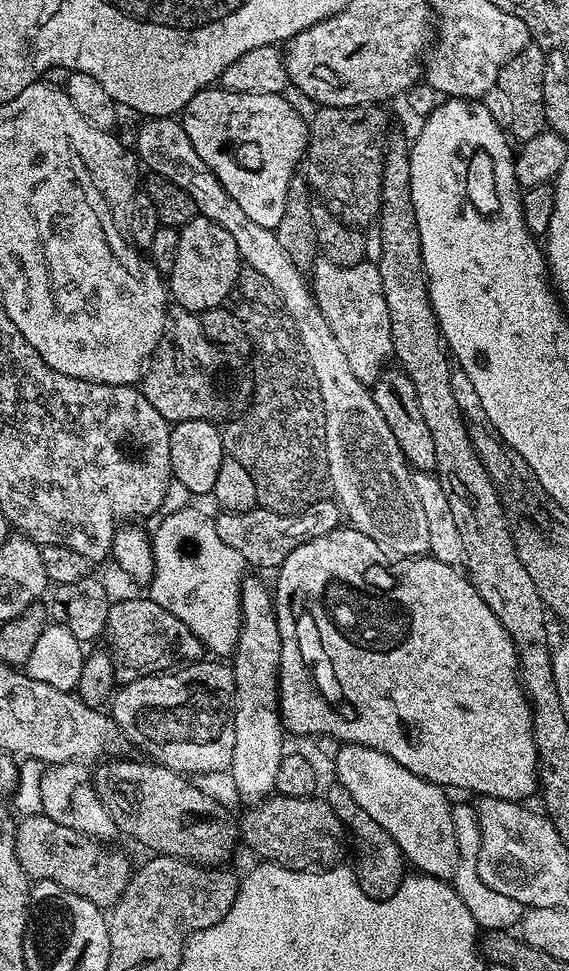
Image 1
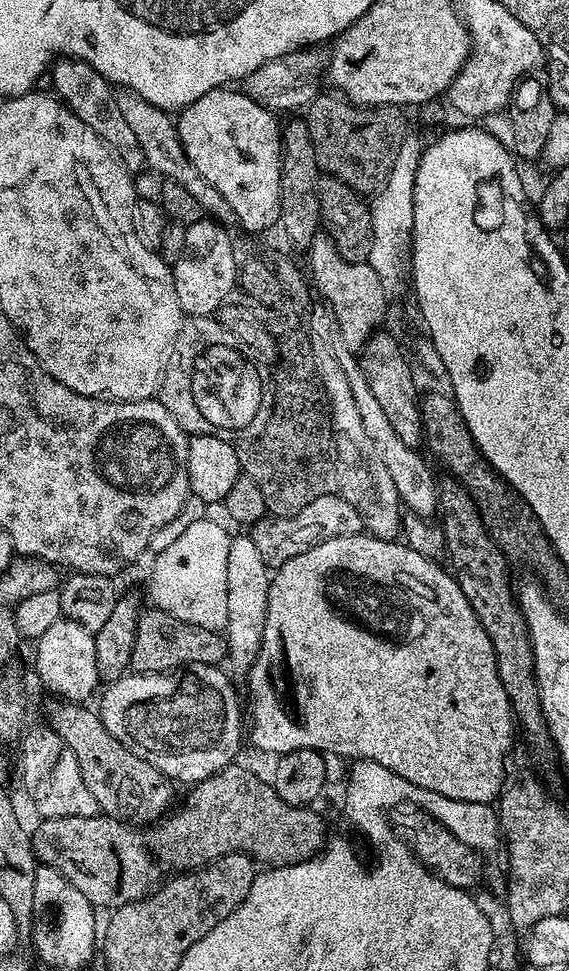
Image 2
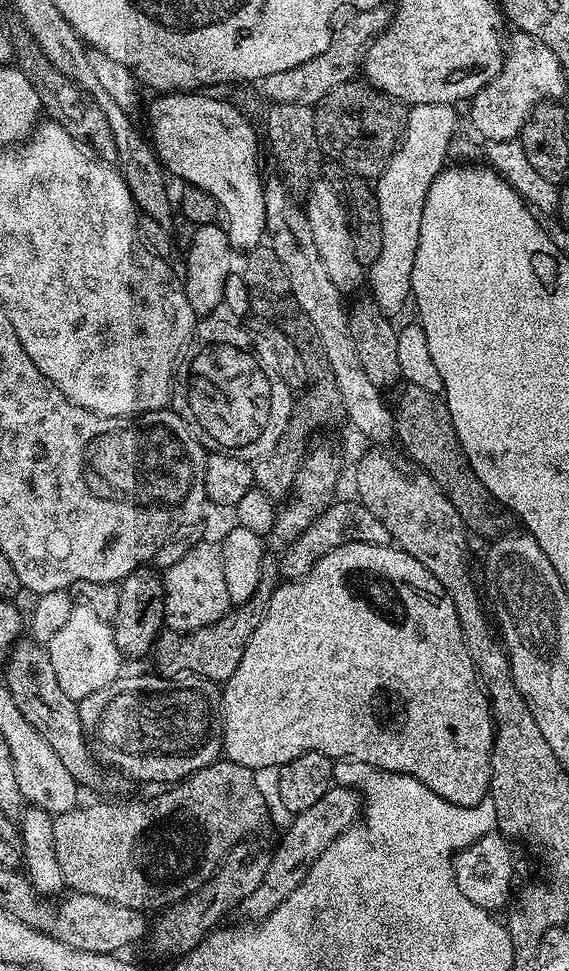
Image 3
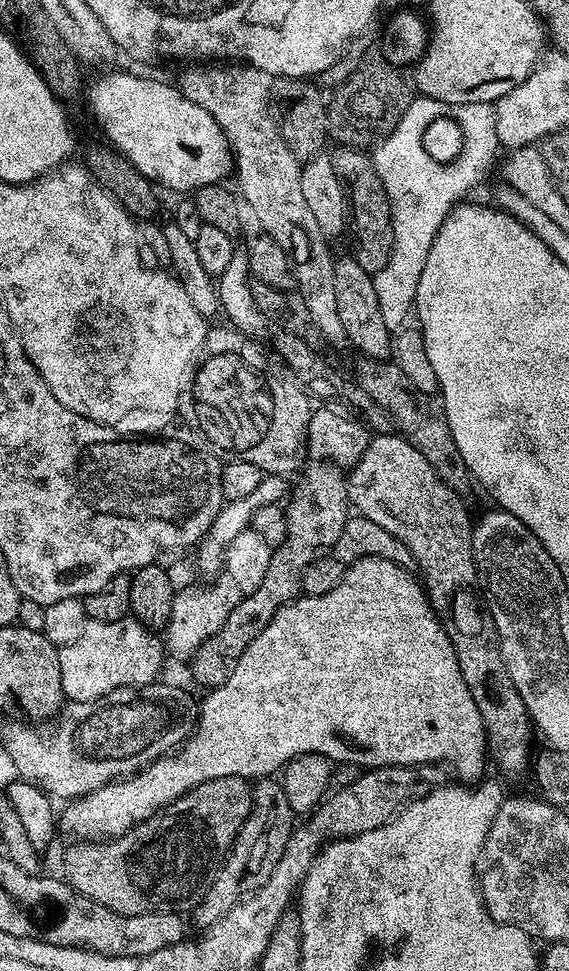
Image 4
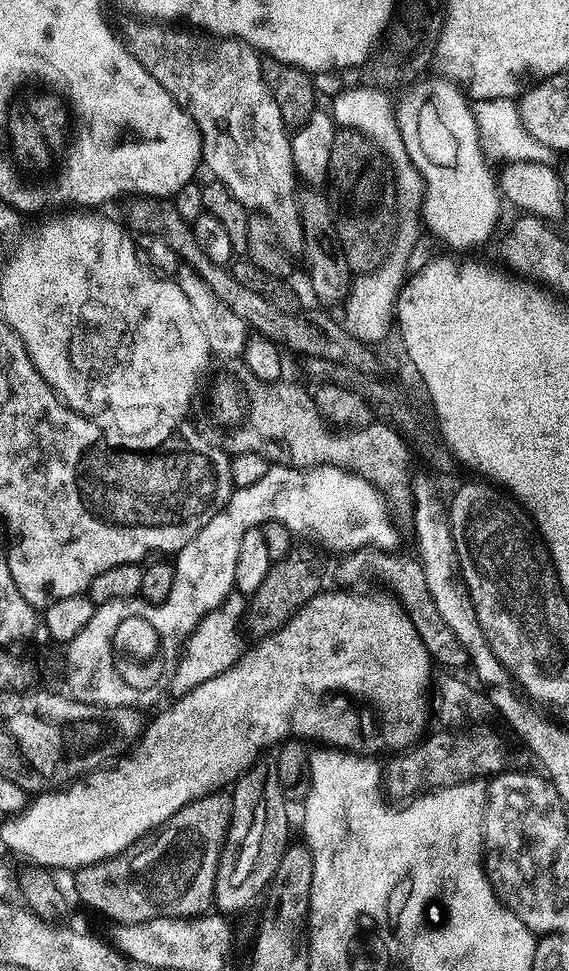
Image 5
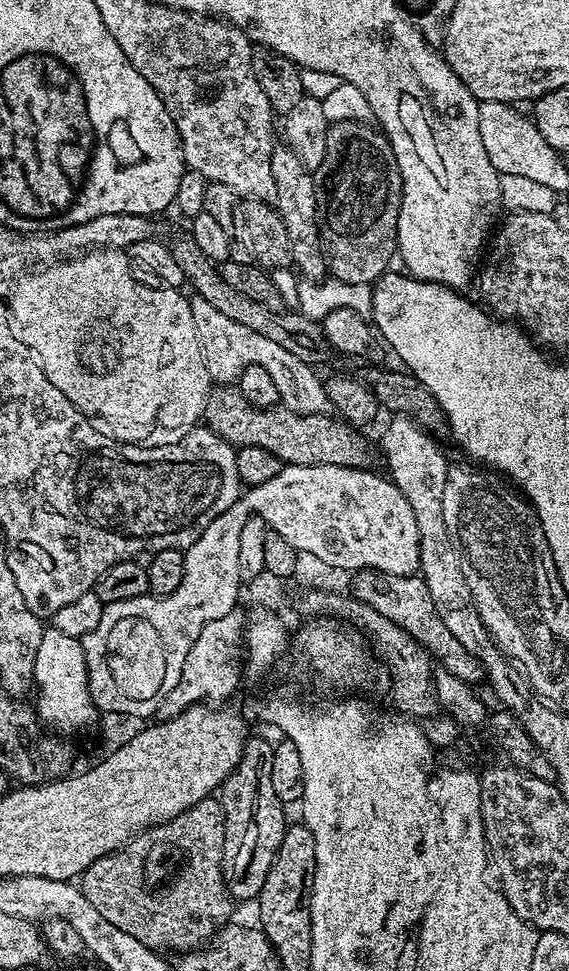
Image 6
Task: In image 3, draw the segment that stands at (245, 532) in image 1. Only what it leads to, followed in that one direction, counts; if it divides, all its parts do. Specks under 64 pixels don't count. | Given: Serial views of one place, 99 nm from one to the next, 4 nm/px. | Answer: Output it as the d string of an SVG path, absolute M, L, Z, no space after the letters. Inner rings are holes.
M337 499L329 504L327 510L302 535L297 536L296 540L284 549L278 563L281 573L288 580L300 580L315 566L318 558L330 554L330 550L348 544L352 540L354 542L366 542L367 544L389 543L390 537L386 526L382 526L382 522L378 522L378 518L374 518L374 514L370 514L366 505L357 502L355 499L352 499L353 501L339 500Z

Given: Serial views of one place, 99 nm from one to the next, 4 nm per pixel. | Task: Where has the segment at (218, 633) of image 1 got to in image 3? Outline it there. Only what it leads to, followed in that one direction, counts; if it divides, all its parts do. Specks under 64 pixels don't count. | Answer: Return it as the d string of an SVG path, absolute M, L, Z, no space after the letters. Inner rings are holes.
M200 544L197 548L189 547L184 556L174 562L163 573L164 577L164 619L173 632L193 632L196 628L207 628L218 622L230 610L230 601L226 594L226 574L222 574L220 553L215 547Z

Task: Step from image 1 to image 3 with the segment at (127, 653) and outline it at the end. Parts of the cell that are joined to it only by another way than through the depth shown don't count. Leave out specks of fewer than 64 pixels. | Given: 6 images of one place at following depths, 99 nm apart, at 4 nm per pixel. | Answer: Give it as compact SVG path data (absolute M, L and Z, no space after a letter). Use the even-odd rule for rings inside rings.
M272 554L265 555L258 590L254 590L254 594L246 603L233 607L222 619L208 625L207 628L196 628L193 632L161 631L154 643L154 657L156 656L157 666L161 668L159 671L168 678L187 674L217 682L228 680L230 674L238 670L238 662L242 662L242 650L246 650L250 634L258 630L258 622L262 622L266 606L281 580L282 573L277 557L272 557Z

